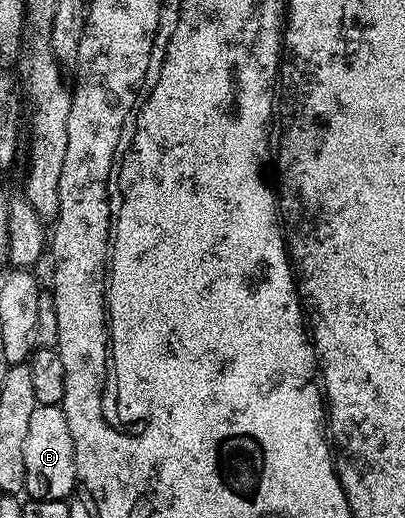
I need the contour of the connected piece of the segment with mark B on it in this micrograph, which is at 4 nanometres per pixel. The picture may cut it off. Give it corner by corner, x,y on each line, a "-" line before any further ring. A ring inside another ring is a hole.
38,406
32,412
28,427
28,440
24,443
24,472
26,473
25,493
31,499
56,500
61,502
69,499
70,493
75,493
74,480
74,449
72,448
72,432
68,432
68,420
64,416
61,406

